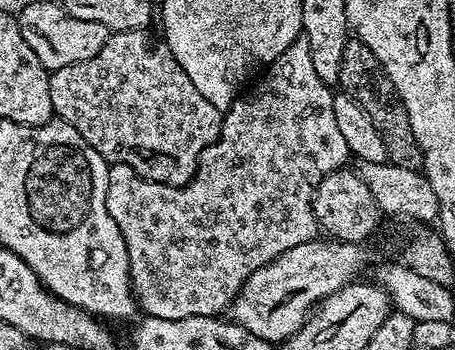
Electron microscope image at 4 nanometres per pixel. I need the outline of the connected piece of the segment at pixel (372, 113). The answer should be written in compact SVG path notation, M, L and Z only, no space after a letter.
M349 39L345 43L345 55L341 55L341 75L338 88L342 96L353 99L369 115L369 123L377 127L377 135L381 135L381 143L385 143L387 159L397 167L409 167L422 170L423 156L413 139L413 127L409 123L409 115L405 107L395 95L393 83L385 75L377 55L365 47L357 39Z

